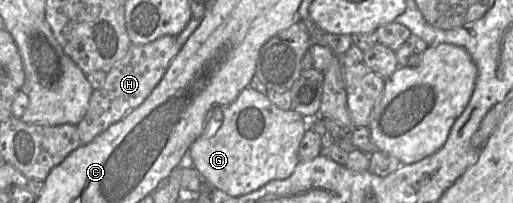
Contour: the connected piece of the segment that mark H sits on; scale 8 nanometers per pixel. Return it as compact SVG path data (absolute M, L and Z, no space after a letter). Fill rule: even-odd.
M164 35L142 45L131 44L126 55L107 73L104 84L93 90L89 108L76 125L82 145L92 142L111 125L121 121L140 106L165 75L169 64L180 51L175 36Z

